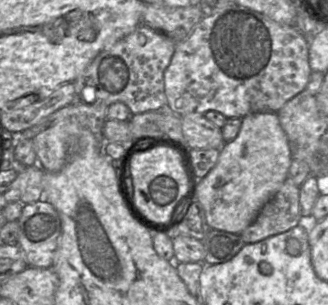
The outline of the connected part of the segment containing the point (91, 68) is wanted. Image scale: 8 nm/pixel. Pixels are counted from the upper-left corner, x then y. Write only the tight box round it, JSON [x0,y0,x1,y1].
[73,25,176,114]

